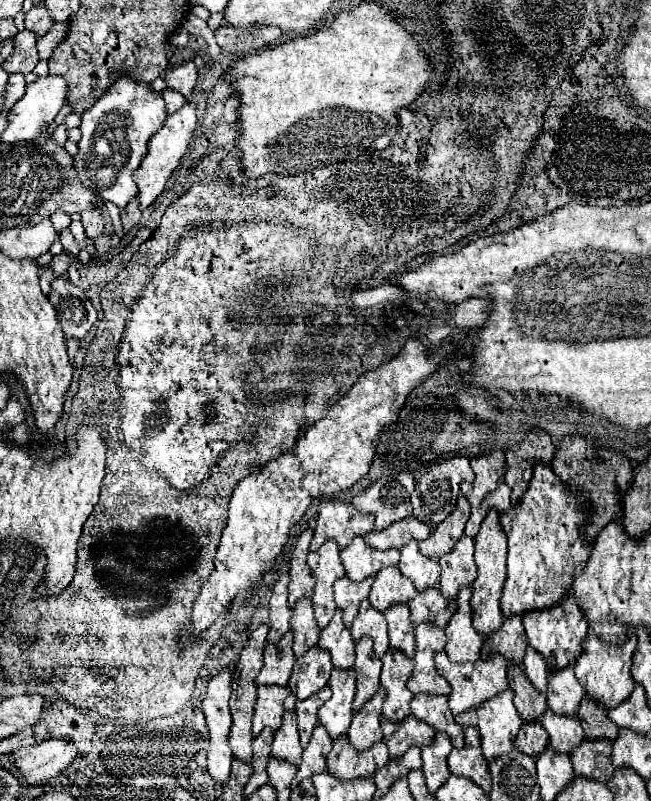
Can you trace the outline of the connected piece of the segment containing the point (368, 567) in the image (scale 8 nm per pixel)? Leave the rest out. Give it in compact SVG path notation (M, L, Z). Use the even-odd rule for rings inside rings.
M357 536L345 550L341 550L341 562L347 576L353 582L361 582L367 576L375 576L379 568L397 564L399 550L373 550L369 544L365 544L363 536Z

